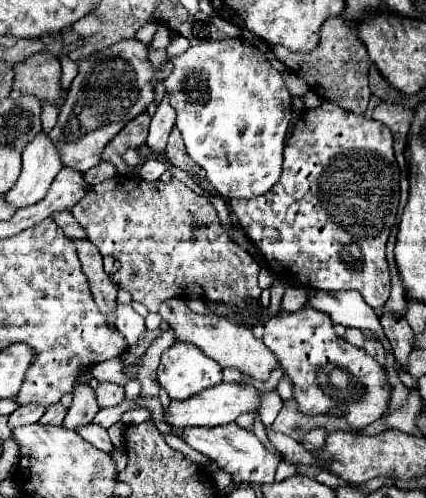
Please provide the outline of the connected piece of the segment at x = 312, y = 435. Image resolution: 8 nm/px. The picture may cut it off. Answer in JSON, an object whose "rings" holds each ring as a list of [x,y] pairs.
{"rings":[[[313,429],[313,431],[309,431],[307,435],[305,435],[305,439],[303,439],[303,445],[307,447],[307,451],[311,451],[311,449],[319,449],[323,443],[325,443],[325,435],[327,435],[327,431],[325,429]]]}

